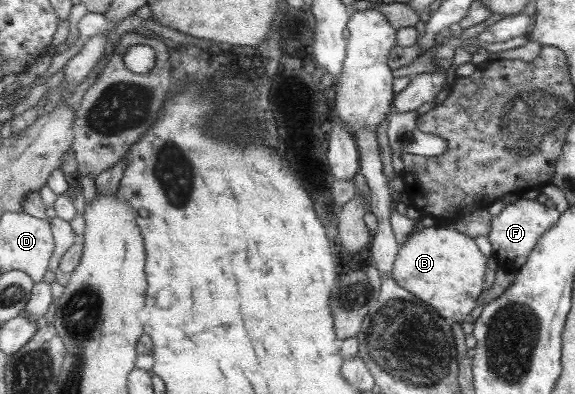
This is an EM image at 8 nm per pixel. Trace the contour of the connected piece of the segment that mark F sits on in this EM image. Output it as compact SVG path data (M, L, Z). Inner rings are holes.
M516 199L512 203L507 203L499 214L491 217L487 234L497 269L510 273L519 271L538 245L541 236L558 222L558 218L559 212L555 212L553 206L548 208L535 199Z

